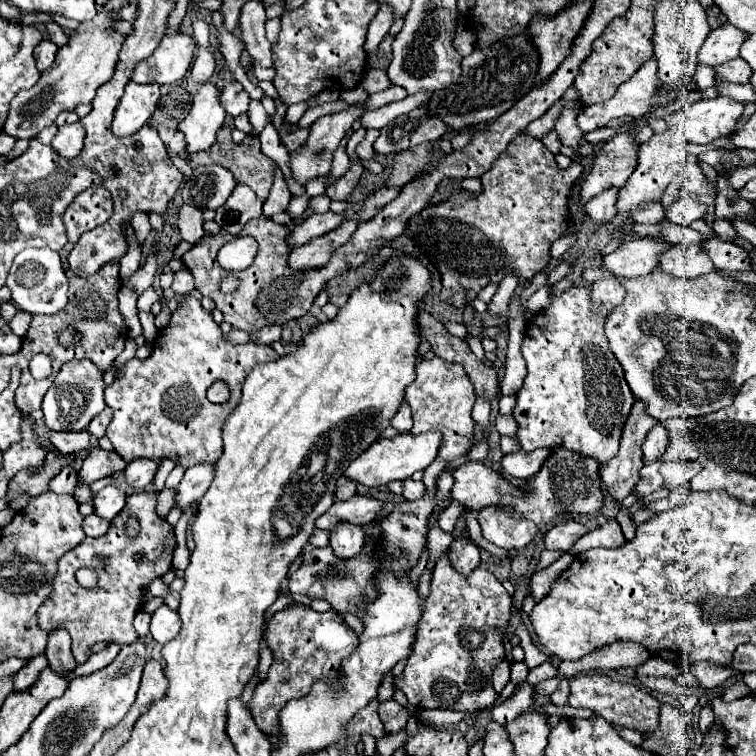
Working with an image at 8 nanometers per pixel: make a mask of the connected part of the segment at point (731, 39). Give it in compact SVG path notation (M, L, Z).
M724 23L718 29L708 33L704 45L700 47L698 61L710 67L716 67L730 59L736 59L744 41L746 41L746 33L742 29L730 23Z

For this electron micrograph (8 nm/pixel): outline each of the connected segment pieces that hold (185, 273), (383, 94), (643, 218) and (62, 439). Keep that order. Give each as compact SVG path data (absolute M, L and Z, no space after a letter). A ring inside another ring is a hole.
M182 267L180 271L174 273L172 289L174 289L176 295L188 295L194 289L194 277L192 277L192 273L190 273L188 267Z
M390 87L386 91L380 91L380 93L374 93L368 97L366 101L366 109L378 109L382 105L388 105L388 103L394 103L394 101L400 101L400 99L406 99L406 89L402 87Z
M650 201L650 203L642 205L640 209L632 211L630 217L636 223L658 223L660 217L664 217L664 209L662 209L662 203L660 201Z
M88 431L82 433L48 433L48 441L50 445L58 451L58 453L78 453L78 451L86 451L90 447L90 435Z

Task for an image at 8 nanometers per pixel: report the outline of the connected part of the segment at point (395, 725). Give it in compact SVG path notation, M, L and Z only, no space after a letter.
M390 699L386 703L380 703L378 715L380 715L380 721L384 723L386 733L398 733L400 729L406 727L406 721L410 717L408 711L402 705L398 705L394 699Z

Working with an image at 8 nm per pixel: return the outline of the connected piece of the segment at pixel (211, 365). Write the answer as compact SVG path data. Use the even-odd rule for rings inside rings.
M188 295L178 303L178 309L172 313L170 323L158 333L152 345L152 355L144 361L138 361L136 357L128 361L122 371L122 377L106 389L106 405L114 411L114 417L106 429L106 437L112 441L116 453L126 463L134 461L134 457L148 457L154 461L168 457L176 465L182 465L186 469L202 461L216 463L222 455L222 425L226 417L234 411L234 407L240 403L240 387L244 379L254 369L254 365L276 359L278 355L270 345L256 345L252 341L246 345L226 343L212 315L202 309L198 299ZM216 379L224 379L232 391L230 401L224 405L214 405L206 399L206 389Z

